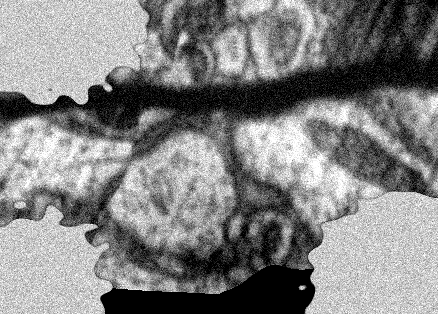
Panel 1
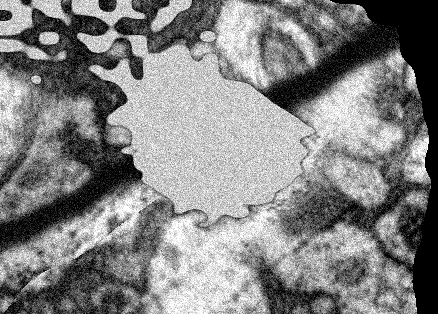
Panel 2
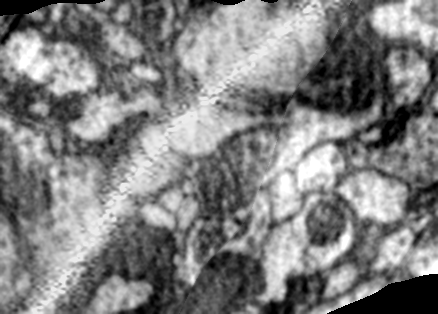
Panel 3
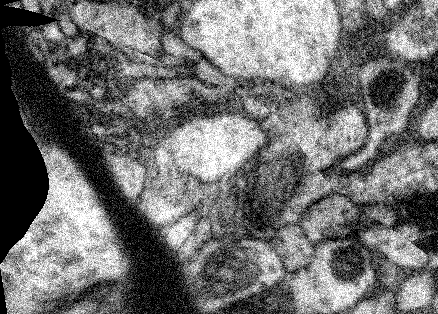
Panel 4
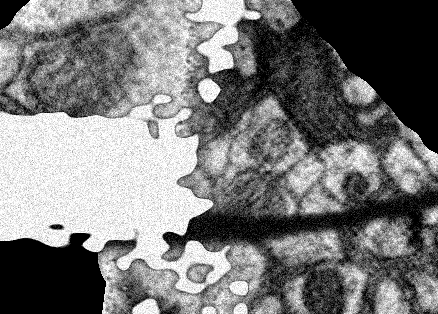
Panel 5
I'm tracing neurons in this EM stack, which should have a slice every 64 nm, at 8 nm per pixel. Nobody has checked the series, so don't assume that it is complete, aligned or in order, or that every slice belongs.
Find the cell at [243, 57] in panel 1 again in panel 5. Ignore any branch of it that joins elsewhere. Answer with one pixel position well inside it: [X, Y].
[304, 173]

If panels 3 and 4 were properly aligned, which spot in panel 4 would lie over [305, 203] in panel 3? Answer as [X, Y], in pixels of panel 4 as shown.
[317, 252]

